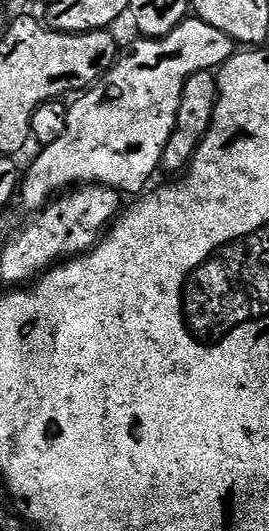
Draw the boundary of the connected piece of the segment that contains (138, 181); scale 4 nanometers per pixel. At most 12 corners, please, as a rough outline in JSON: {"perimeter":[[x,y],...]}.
{"perimeter":[[194,16],[140,37],[26,167],[25,209],[142,195],[185,80],[237,43]]}

